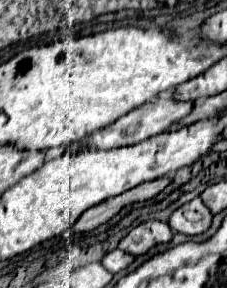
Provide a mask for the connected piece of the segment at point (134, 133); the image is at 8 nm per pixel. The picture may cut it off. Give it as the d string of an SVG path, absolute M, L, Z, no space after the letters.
M171 96L167 98L161 98L159 102L155 104L147 104L147 106L141 106L141 108L135 108L131 110L129 114L121 116L117 122L113 122L111 126L83 138L83 142L79 142L79 146L75 150L85 150L85 148L91 148L91 150L111 150L111 148L121 148L121 146L131 146L131 144L137 144L139 140L147 140L155 134L161 134L163 130L167 130L173 122L185 118L193 108L193 102L177 102L173 100Z

